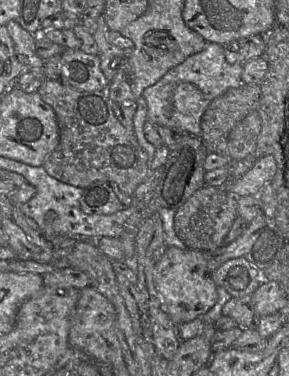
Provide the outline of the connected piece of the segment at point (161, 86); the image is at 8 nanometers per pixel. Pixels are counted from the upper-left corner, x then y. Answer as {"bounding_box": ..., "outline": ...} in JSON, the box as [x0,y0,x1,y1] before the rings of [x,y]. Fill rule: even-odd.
{"bounding_box":[144,43,243,138],"outline":[[[207,43],[205,48],[170,69],[159,81],[144,89],[147,119],[153,125],[179,128],[201,138],[200,121],[212,100],[242,83],[243,64],[228,63],[223,46]]]}

